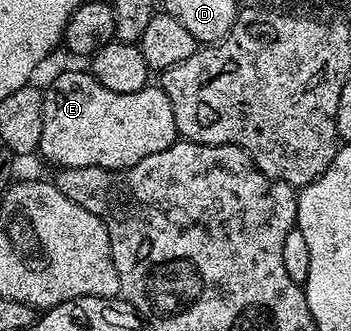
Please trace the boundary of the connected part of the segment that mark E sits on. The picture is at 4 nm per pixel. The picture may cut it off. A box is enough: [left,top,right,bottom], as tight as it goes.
[39,71,178,168]

